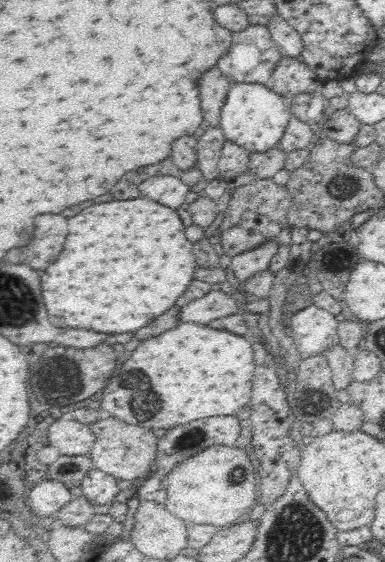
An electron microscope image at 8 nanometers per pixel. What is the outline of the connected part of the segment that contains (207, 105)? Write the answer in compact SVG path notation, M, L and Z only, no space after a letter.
M212 68L208 74L202 76L198 88L200 88L200 98L202 98L202 112L210 126L220 124L220 110L232 86L229 77L220 74L218 68Z

